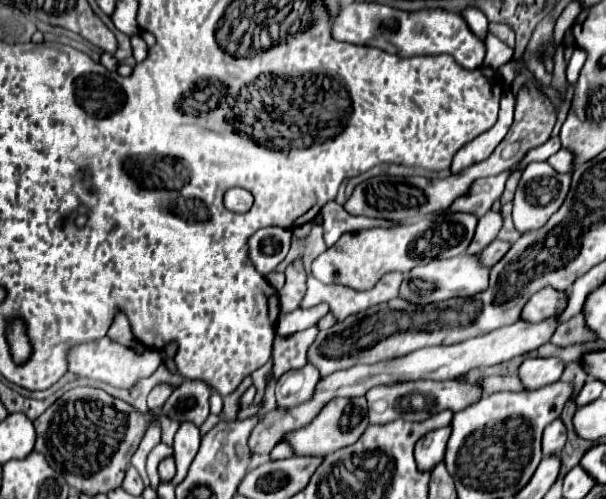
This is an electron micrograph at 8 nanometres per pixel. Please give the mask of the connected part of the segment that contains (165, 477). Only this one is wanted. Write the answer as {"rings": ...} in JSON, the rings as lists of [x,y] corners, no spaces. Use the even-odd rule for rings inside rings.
{"rings":[[[164,458],[158,466],[158,474],[160,474],[160,480],[162,482],[168,482],[174,478],[176,474],[176,464],[174,464],[174,458]]]}

